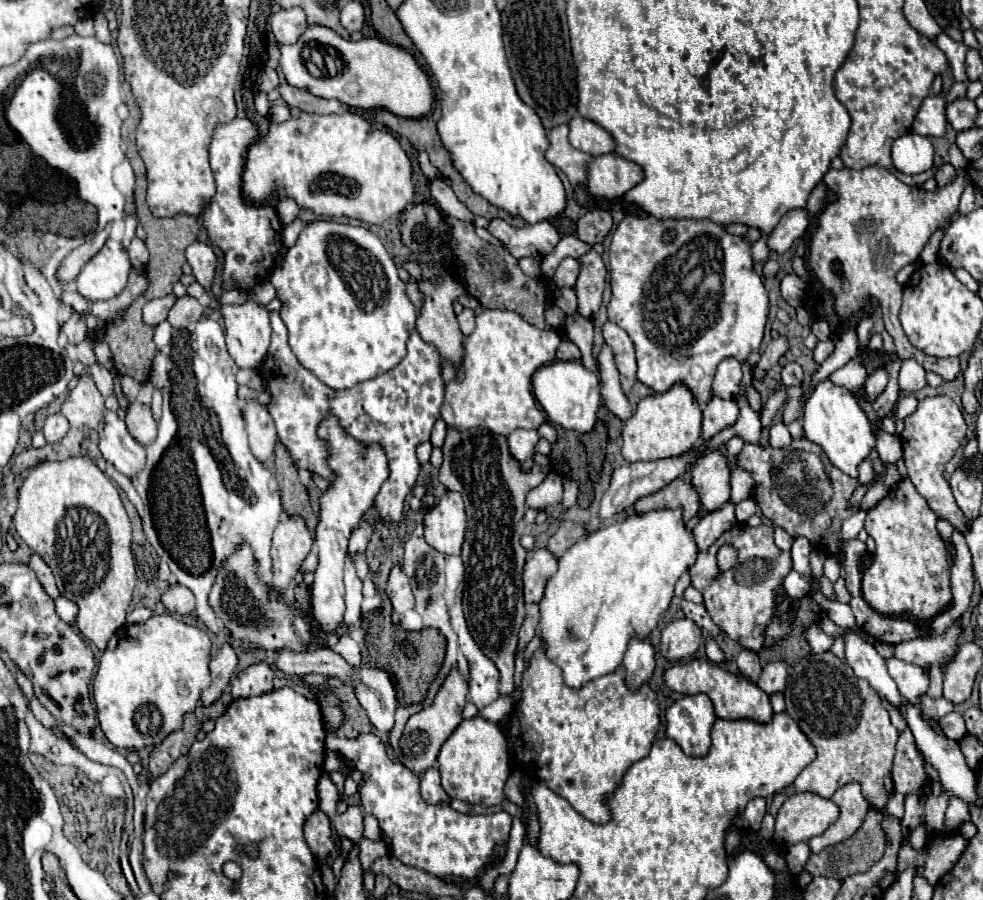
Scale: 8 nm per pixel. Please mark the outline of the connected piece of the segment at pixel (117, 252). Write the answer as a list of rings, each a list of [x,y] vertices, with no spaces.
[[[109,238],[79,272],[77,290],[93,302],[113,298],[125,288],[131,268],[131,260],[123,244]]]

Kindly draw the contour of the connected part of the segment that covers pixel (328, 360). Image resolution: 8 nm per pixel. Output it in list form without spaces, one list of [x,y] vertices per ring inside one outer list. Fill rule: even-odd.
[[[313,220],[303,226],[297,242],[283,256],[281,268],[271,274],[271,284],[281,300],[281,320],[289,330],[289,346],[303,368],[315,374],[329,388],[359,384],[395,368],[415,330],[417,312],[397,276],[397,266],[383,242],[365,226],[351,226],[333,220]]]

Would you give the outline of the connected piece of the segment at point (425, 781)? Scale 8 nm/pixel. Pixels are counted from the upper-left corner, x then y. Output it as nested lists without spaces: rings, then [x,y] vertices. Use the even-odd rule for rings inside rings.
[[[429,768],[423,776],[421,776],[421,796],[425,802],[429,804],[439,804],[439,802],[451,802],[451,798],[447,796],[447,792],[441,786],[441,778],[439,778],[439,770],[437,768]]]

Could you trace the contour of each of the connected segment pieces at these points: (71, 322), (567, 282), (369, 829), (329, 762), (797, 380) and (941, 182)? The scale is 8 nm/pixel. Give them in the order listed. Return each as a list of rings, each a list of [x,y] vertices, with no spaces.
[[[73,312],[71,318],[63,324],[61,330],[67,334],[71,344],[79,344],[87,336],[87,324],[85,324],[85,320],[83,320],[83,316],[79,312]]]
[[[563,258],[553,276],[557,288],[573,288],[579,276],[579,262],[575,258]]]
[[[365,814],[365,832],[363,832],[363,836],[367,836],[369,840],[379,840],[381,838],[379,822],[373,814]]]
[[[325,750],[323,768],[326,771],[337,771],[341,773],[345,778],[350,776],[350,769],[348,767],[342,767],[342,758],[335,756],[335,751]]]
[[[787,362],[781,370],[781,382],[785,386],[795,386],[803,382],[803,368],[797,362]]]
[[[943,162],[937,172],[935,172],[935,180],[937,180],[937,186],[943,188],[945,184],[949,184],[949,180],[953,180],[955,176],[955,168],[949,164],[949,162]]]

